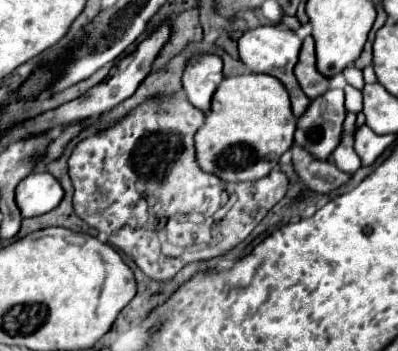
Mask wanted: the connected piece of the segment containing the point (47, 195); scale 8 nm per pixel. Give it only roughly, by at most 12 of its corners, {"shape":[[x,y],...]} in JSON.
{"shape":[[30,173],[16,187],[22,217],[38,217],[62,201],[54,175]]}

